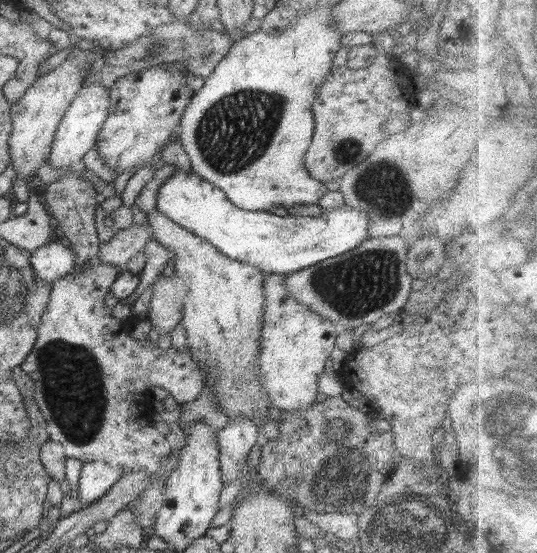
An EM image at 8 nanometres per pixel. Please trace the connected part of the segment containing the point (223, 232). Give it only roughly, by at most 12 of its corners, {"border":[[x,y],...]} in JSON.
{"border":[[191,169],[156,209],[227,258],[291,274],[368,236],[366,212],[237,208]]}

